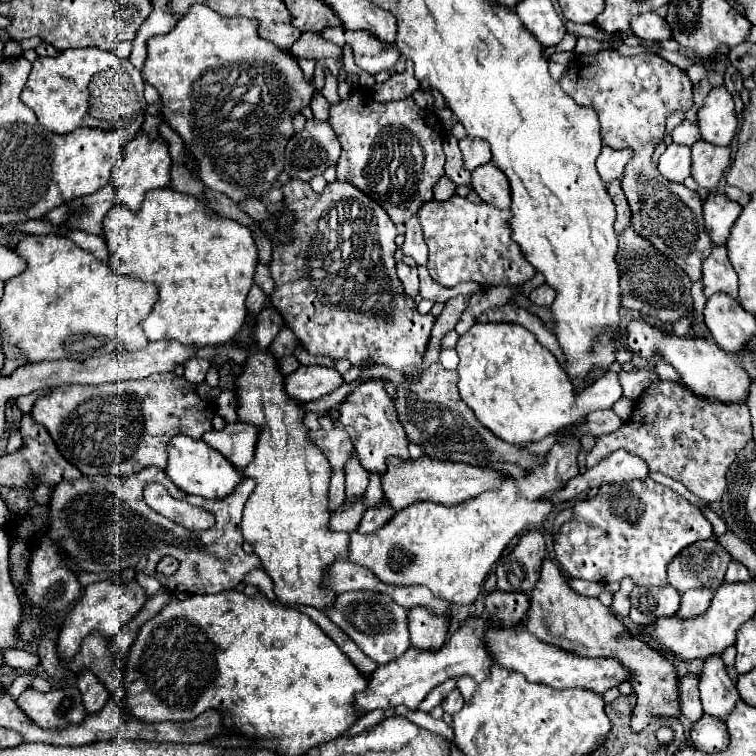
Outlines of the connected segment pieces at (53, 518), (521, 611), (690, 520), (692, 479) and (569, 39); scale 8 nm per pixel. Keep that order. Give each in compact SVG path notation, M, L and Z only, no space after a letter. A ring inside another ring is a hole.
M147 466L141 472L133 474L133 476L83 476L79 480L65 480L61 484L57 484L53 488L53 498L51 498L51 516L49 516L49 536L61 544L61 550L65 552L67 560L73 566L79 566L87 572L121 572L123 568L135 568L137 572L145 572L145 574L155 574L157 580L163 584L163 588L167 588L169 592L191 592L191 594L217 594L223 590L233 590L247 572L251 572L253 568L261 568L261 562L255 554L245 554L241 544L243 544L243 534L241 534L241 512L243 512L243 504L249 498L249 494L253 492L255 482L251 478L245 478L243 482L239 482L237 490L233 490L233 494L229 494L229 498L217 498L213 502L209 502L207 498L197 498L197 496L189 496L183 490L179 490L169 476L159 470L157 466ZM149 482L159 482L163 484L169 494L173 498L185 500L193 506L201 506L209 512L213 512L215 516L215 526L203 532L193 532L187 530L175 522L171 522L169 518L161 516L159 512L155 512L153 508L149 508L143 500L143 488ZM163 556L173 556L179 560L179 570L173 576L161 576L157 572L157 562Z
M493 590L483 598L485 612L507 626L521 622L529 610L529 598L525 594L509 594L503 590Z
M625 480L601 484L599 492L591 500L581 500L581 506L573 506L575 520L561 524L555 536L555 554L561 568L571 578L595 580L595 582L619 582L625 576L631 576L637 586L667 586L667 564L673 556L697 540L707 540L713 536L709 520L699 512L697 506L689 504L685 498L673 490L645 480Z
M659 380L639 398L633 416L615 432L603 434L587 454L587 466L599 464L611 452L623 448L643 458L651 472L663 472L679 480L689 492L711 504L723 498L725 472L737 452L751 440L751 418L745 404L707 402L679 384Z
M567 32L567 34L565 34L565 38L563 38L563 42L559 42L557 46L547 48L545 52L547 52L547 56L551 56L553 52L565 52L565 50L573 50L573 48L575 48L575 44L577 44L577 36L575 36L575 34L571 34L571 32Z

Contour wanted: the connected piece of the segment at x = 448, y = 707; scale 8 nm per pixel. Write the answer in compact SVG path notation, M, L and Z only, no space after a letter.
M455 688L447 698L443 698L443 702L441 702L441 706L443 706L443 710L447 712L447 714L455 714L455 712L459 712L461 708L463 708L463 696L461 696L461 692Z

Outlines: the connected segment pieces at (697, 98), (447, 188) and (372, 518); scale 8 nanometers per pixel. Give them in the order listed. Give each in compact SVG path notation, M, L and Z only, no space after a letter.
M708 79L701 80L696 86L693 88L693 100L694 103L697 104L698 109L700 109L703 104L707 94L712 89L712 86Z
M443 176L434 186L433 199L439 202L447 200L454 194L455 189L454 183L447 176Z
M383 500L383 502L379 502L379 506L367 508L357 532L359 534L371 534L373 530L379 530L393 514L395 514L395 510L389 510L389 506L385 506L385 500Z

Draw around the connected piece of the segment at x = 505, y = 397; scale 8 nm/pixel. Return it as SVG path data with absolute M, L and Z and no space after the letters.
M473 324L467 334L459 336L455 350L461 360L457 368L461 398L475 412L477 420L483 426L487 426L501 440L515 446L539 442L549 434L555 434L571 424L577 424L589 412L611 408L623 396L619 378L615 372L607 372L603 378L593 382L593 386L575 392L573 382L569 382L569 376L559 366L557 358L535 340L535 334L531 334L529 330L517 324Z

